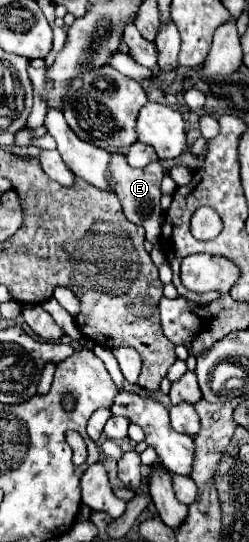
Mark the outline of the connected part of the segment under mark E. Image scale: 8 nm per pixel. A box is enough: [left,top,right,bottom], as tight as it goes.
[108,152,166,244]

